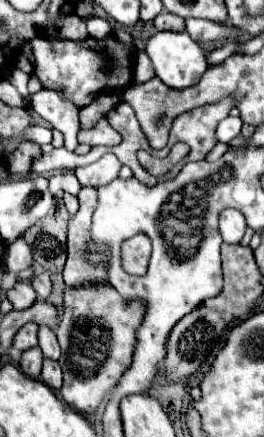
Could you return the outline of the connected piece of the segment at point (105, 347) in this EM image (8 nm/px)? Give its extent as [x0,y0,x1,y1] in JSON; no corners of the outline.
[56,283,144,413]

